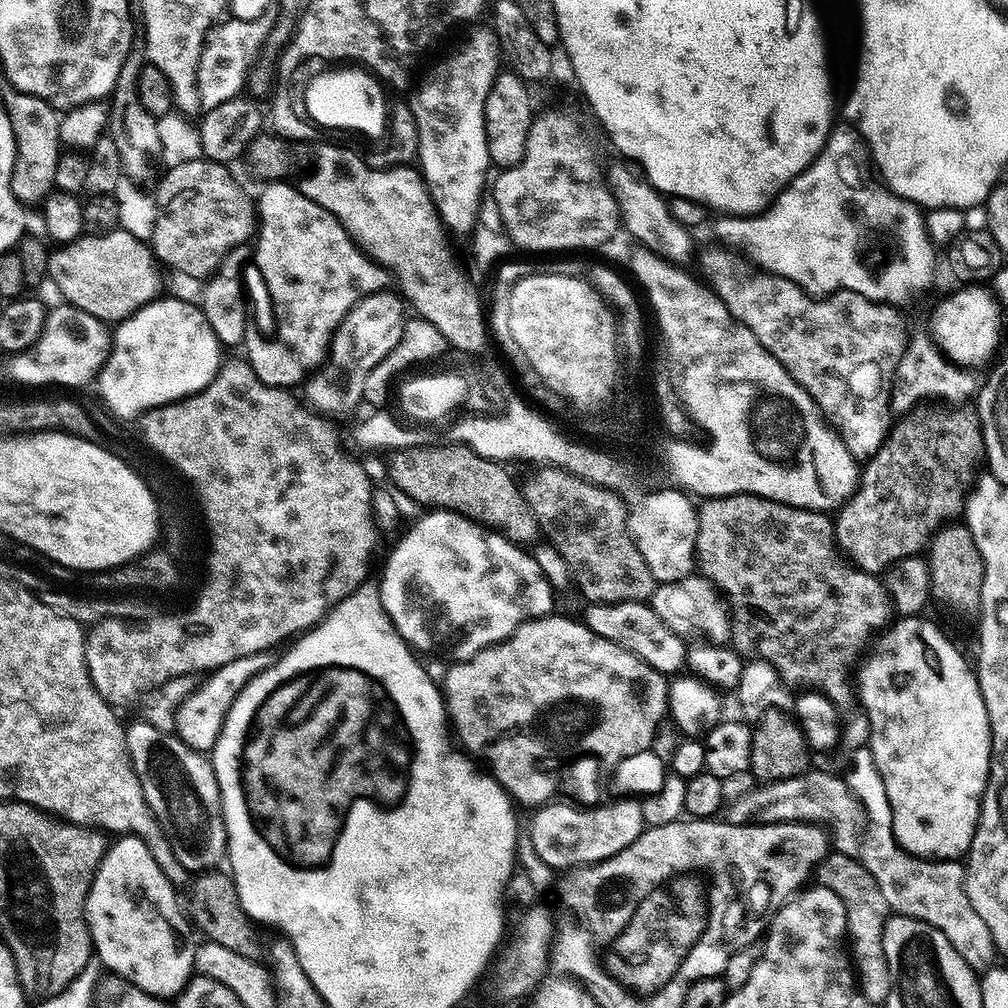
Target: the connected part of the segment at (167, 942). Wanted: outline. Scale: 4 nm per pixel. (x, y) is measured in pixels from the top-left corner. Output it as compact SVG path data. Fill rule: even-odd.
M125 835L113 840L116 841L107 845L85 900L84 918L92 936L95 959L111 975L134 982L138 990L146 990L146 994L151 996L171 998L183 992L194 975L194 954L198 940L192 937L193 925L182 907L182 900L176 897L177 889L166 878L166 874L162 874L150 850L146 850L146 842L137 836Z

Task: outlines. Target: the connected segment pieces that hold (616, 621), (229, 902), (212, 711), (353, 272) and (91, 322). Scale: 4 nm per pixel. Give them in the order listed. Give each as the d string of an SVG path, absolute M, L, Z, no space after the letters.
M618 602L617 604L587 605L582 623L598 638L606 638L606 642L614 642L622 646L630 654L634 654L642 662L646 662L654 670L665 674L676 674L686 664L686 642L666 626L648 602Z
M209 870L197 875L191 881L190 893L192 892L192 897L186 900L191 923L199 931L201 928L208 935L205 937L211 943L227 946L229 950L242 954L242 958L263 961L266 956L266 944L260 941L261 929L242 910L238 890L231 875L227 871L220 871L224 870Z
M259 652L250 654L246 658L234 658L234 662L226 662L226 666L214 669L213 672L207 673L197 683L192 693L180 703L176 711L176 731L175 735L180 740L190 746L190 750L211 753L212 748L216 745L218 734L222 728L222 722L226 720L226 714L238 698L238 694L252 681L263 668L267 668L270 663L268 652Z
M268 182L261 188L264 189L260 192L260 200L258 196L255 201L258 231L254 236L254 263L266 280L276 326L274 334L268 339L258 341L252 338L242 348L243 351L248 351L248 364L262 382L272 384L275 388L291 389L296 386L292 384L299 385L324 363L328 349L332 346L332 337L349 310L363 296L372 296L389 287L390 273L359 248L338 222L338 218L330 214L330 210L322 210L322 206L310 202L310 198L302 195L295 183Z
M64 302L49 311L42 336L34 348L15 353L11 357L10 372L13 378L26 386L82 386L99 375L101 366L111 351L109 327L93 315Z

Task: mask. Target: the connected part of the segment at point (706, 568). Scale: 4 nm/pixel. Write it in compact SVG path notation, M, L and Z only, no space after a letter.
M739 492L733 496L714 496L705 499L698 508L696 568L699 575L708 579L726 601L731 619L730 644L741 656L765 660L767 664L774 666L776 673L784 679L789 688L821 692L823 696L830 698L830 702L836 705L837 709L845 710L844 708L850 707L852 703L854 705L857 703L858 692L854 687L854 669L861 663L862 657L869 645L873 643L874 637L889 627L894 616L894 607L887 583L879 575L863 572L860 568L853 566L842 555L836 542L836 529L831 515L823 512L811 512L808 508L795 508L782 502L774 502L770 498L754 496L751 492Z

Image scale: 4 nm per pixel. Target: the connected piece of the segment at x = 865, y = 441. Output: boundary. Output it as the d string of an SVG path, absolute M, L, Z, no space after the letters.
M720 246L724 248L708 248L700 256L700 272L709 288L716 293L716 296L726 306L726 310L730 310L730 314L738 322L742 322L754 334L754 338L758 338L758 342L762 342L762 346L770 354L774 354L774 358L778 358L778 362L782 362L782 366L794 378L794 382L798 382L798 386L802 386L806 390L806 394L810 394L810 398L820 408L821 417L827 419L829 425L834 429L837 436L844 444L846 450L850 450L850 454L856 457L857 461L867 461L869 456L873 456L878 449L884 444L885 438L894 423L894 409L890 403L889 397L885 395L889 391L890 385L893 383L896 367L902 358L904 351L908 349L908 341L910 339L910 331L908 332L908 324L904 321L904 316L899 307L890 304L879 304L877 300L866 298L857 292L829 292L828 295L815 297L808 295L802 291L794 282L790 282L786 277L779 276L773 272L766 272L763 268L753 263L751 259L739 256L736 252L731 252L731 247Z

